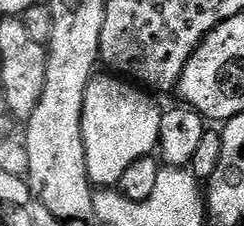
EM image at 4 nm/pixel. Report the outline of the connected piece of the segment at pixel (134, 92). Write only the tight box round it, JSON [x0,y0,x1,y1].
[84,75,162,187]

